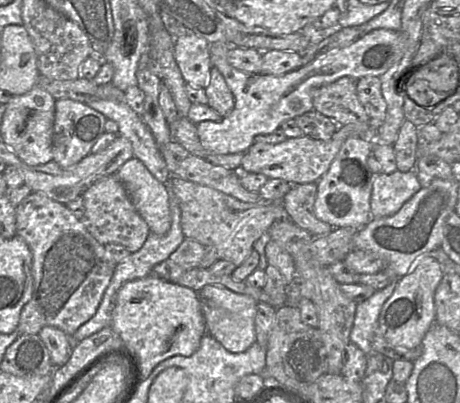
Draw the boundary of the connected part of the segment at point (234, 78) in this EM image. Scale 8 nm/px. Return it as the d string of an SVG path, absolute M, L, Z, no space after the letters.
M375 29L362 34L343 48L332 49L312 62L282 75L252 73L238 70L227 60L231 45L223 42L210 44L210 59L214 68L223 75L230 88L235 106L220 121L203 121L197 124L202 146L214 154L245 153L258 135L271 134L287 120L294 119L314 109L313 96L316 89L344 76L356 80L365 76L380 76L397 63L403 53L401 31Z

